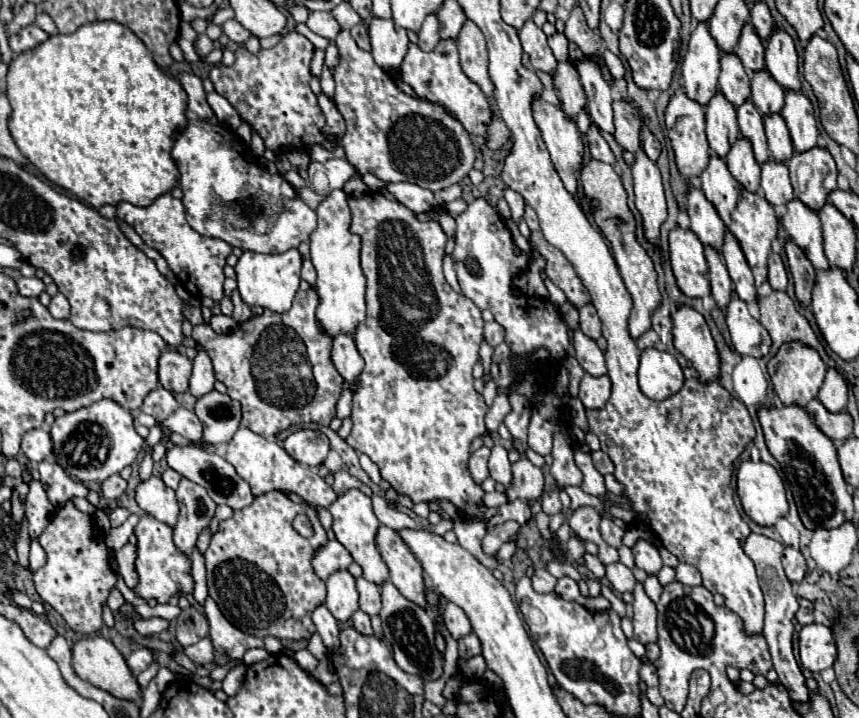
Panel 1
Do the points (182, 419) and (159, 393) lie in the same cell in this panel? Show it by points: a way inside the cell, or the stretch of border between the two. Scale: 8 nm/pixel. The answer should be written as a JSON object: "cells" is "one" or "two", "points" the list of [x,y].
{"cells":"two","points":[[158,423],[162,422],[163,420],[166,420],[169,416],[171,416],[171,414],[174,414],[177,411],[178,407]]}

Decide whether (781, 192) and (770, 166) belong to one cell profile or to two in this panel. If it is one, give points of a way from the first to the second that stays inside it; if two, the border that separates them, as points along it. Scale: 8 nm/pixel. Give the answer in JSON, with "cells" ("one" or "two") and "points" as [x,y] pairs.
{"cells":"one","points":[[776,179]]}

